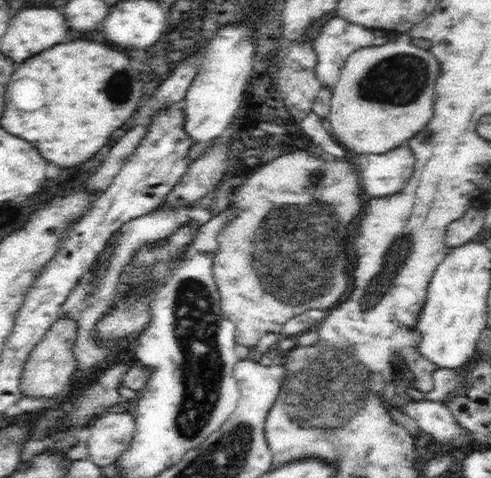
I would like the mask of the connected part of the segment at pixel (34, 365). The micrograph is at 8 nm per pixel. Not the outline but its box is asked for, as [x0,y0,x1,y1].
[20,317,78,398]

